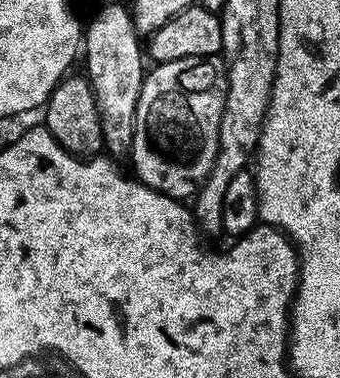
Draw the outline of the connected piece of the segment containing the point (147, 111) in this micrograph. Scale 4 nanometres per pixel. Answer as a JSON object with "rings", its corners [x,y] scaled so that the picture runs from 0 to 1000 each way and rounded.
{"rings":[[[576,146],[526,161],[468,167],[429,196],[397,288],[391,381],[379,397],[385,423],[391,421],[388,460],[412,481],[447,505],[500,516],[506,526],[544,532],[576,519],[582,495],[621,458],[621,437],[632,426],[665,228],[662,159],[638,146]]]}

